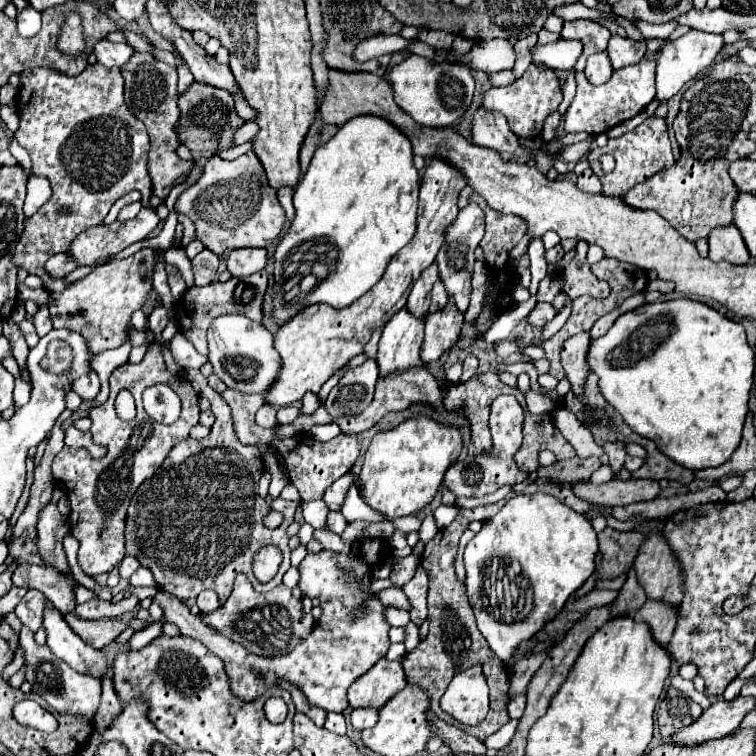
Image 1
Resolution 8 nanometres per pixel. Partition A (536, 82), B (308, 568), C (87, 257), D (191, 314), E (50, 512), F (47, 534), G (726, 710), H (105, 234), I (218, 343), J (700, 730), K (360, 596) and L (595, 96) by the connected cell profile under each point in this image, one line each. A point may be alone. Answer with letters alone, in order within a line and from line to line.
A
B K
C H
D
E F
G J
I
L

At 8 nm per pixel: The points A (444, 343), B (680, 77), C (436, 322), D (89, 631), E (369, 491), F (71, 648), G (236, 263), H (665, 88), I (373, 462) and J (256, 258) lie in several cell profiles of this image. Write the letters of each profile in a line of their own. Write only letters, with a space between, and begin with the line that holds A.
A C
B H
D
E I
F
G J

